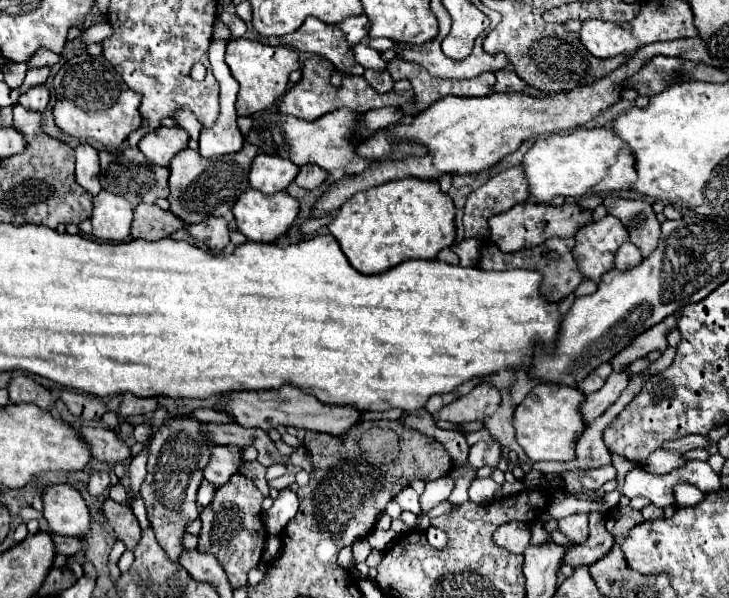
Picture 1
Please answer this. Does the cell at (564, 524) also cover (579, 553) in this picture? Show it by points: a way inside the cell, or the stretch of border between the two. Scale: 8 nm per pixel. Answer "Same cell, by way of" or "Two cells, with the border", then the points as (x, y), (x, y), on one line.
Two cells, with the border (574, 543), (581, 544), (582, 542), (585, 542), (588, 539), (589, 529), (591, 526), (591, 524), (589, 523), (589, 513)

